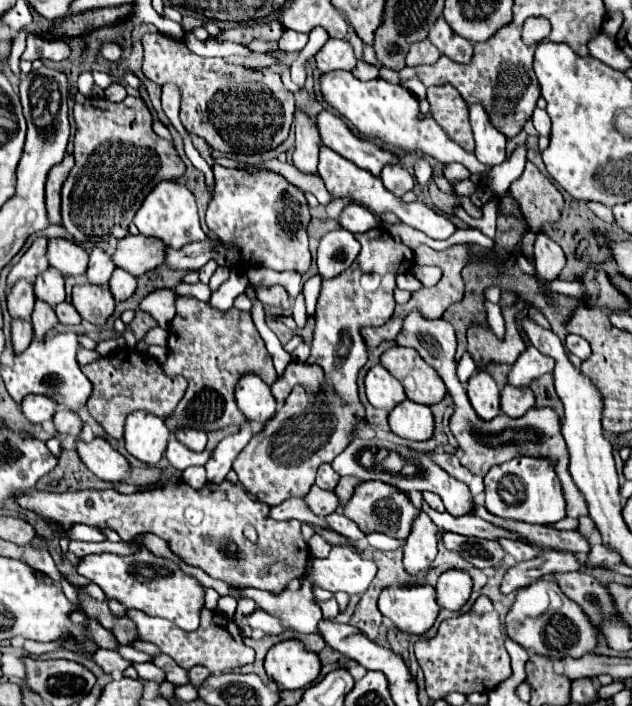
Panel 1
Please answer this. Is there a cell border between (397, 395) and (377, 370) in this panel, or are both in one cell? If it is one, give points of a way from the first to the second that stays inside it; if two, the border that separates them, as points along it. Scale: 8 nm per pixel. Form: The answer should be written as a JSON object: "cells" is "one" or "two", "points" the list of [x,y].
{"cells":"one","points":[[387,382]]}

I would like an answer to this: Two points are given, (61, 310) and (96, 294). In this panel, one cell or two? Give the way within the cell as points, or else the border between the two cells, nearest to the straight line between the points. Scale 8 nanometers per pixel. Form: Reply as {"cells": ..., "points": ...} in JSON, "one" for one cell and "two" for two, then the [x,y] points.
{"cells":"two","points":[[72,303],[74,304],[74,307],[76,307],[76,309],[78,310],[80,317],[84,320],[84,323]]}

